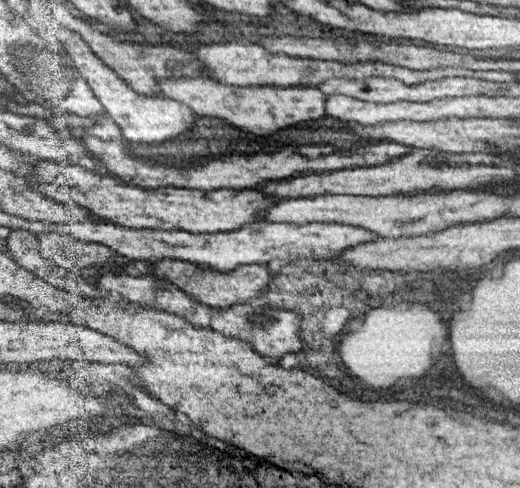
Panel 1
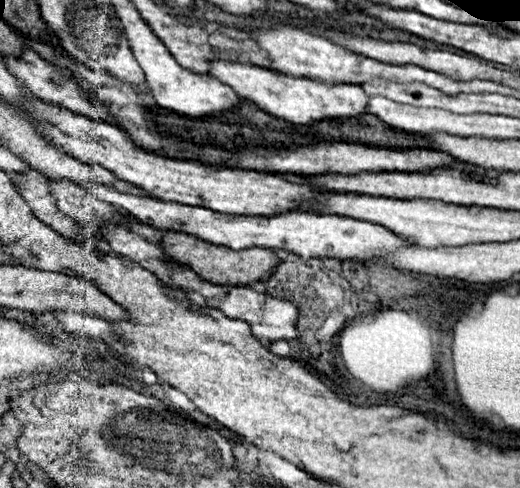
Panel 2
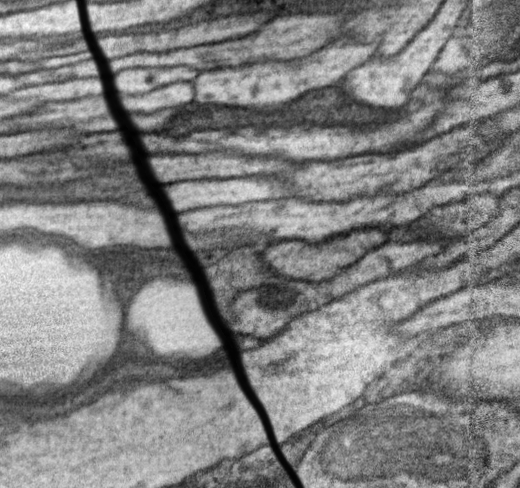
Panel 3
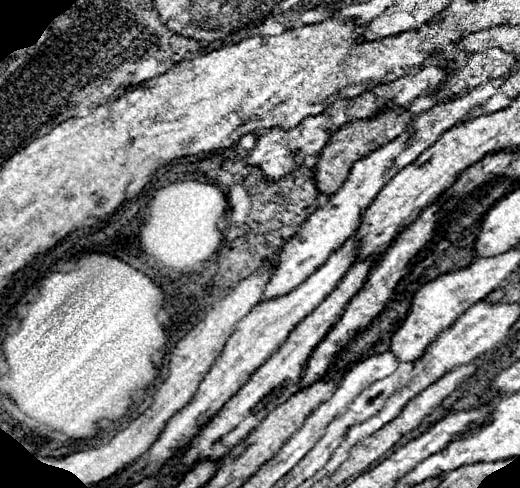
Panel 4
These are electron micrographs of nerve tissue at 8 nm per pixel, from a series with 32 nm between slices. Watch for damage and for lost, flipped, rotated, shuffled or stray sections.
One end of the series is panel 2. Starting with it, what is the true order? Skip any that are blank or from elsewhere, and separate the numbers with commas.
2, 4, 1, 3

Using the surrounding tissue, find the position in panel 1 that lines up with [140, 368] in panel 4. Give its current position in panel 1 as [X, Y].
[518, 274]

